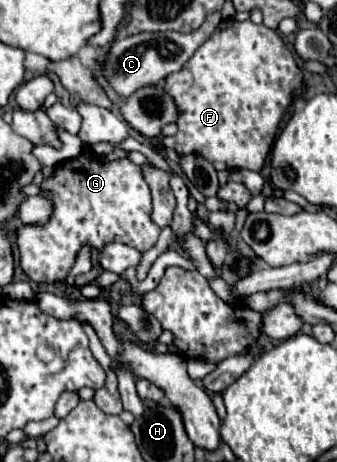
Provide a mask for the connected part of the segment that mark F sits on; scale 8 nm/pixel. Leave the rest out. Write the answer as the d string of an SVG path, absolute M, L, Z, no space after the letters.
M224 19L214 35L198 47L198 51L184 63L182 71L168 75L164 91L172 95L178 107L178 133L164 137L164 147L176 153L196 153L214 163L216 169L250 169L260 171L272 149L278 125L284 111L292 103L294 93L302 85L302 71L296 67L290 49L284 45L278 31L266 25L254 25L252 21Z

